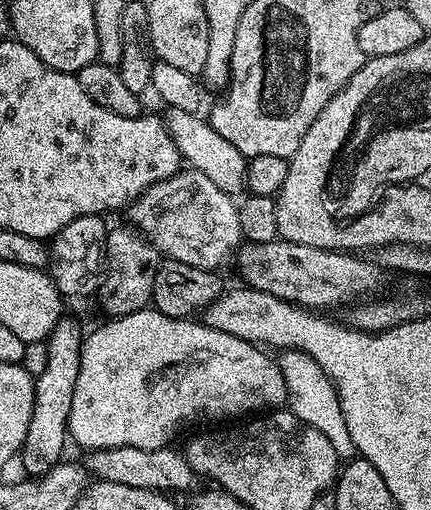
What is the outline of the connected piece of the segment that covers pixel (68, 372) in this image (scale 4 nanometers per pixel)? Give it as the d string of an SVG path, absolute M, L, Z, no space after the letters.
M70 316L60 318L59 323L53 328L53 332L47 338L47 355L45 356L45 368L34 375L35 380L35 403L33 404L33 416L29 420L29 432L23 441L21 459L23 458L24 475L32 479L42 478L51 469L64 461L63 449L69 446L69 427L71 425L71 409L73 408L73 392L77 384L77 376L81 372L81 352L85 330L79 327L79 322Z

